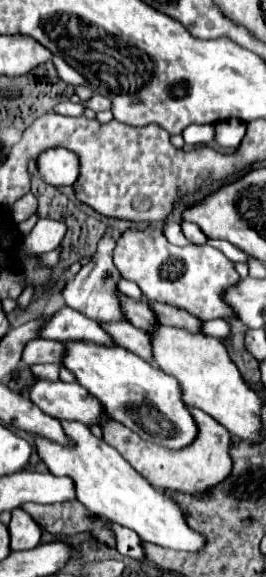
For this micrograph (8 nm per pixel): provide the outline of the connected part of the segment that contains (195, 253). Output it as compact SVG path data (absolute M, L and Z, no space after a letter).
M127 230L117 240L113 262L125 280L135 282L143 290L143 296L147 300L171 304L175 308L185 308L199 320L237 318L235 312L227 308L223 292L227 292L231 284L239 282L239 274L235 272L233 262L209 244L175 246L165 238L161 230Z

